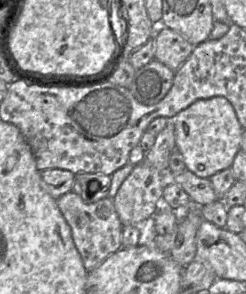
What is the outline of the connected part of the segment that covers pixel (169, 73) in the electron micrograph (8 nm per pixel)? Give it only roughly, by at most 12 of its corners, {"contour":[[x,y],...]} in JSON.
{"contour":[[156,59],[129,86],[142,104],[162,100],[175,72]]}

